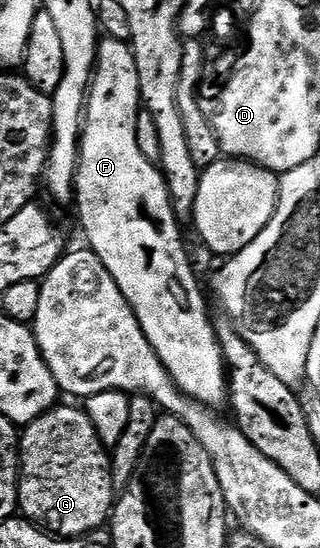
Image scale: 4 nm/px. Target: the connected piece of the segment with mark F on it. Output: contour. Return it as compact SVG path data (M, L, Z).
M104 37L99 44L99 51L95 56L95 70L91 73L91 84L87 91L87 105L83 115L83 129L79 135L79 167L75 170L75 192L73 195L74 205L79 205L79 222L83 225L83 234L87 237L86 245L99 257L101 264L113 276L117 288L125 296L127 303L133 308L137 320L141 324L141 332L149 340L153 352L161 360L163 367L169 372L169 376L174 380L176 388L186 396L193 398L200 406L216 408L228 401L227 392L227 367L223 361L223 353L219 348L219 337L215 335L215 327L211 316L207 316L207 302L203 299L203 290L199 287L199 278L195 275L195 270L191 267L191 262L187 259L187 250L183 247L183 242L179 239L179 229L181 223L175 216L175 209L171 207L171 197L167 191L167 181L163 179L163 172L156 163L145 160L141 148L137 145L137 116L141 109L139 101L139 85L137 84L137 64L135 63L135 53L130 45L116 38Z

